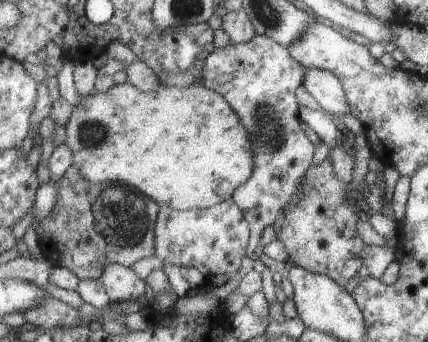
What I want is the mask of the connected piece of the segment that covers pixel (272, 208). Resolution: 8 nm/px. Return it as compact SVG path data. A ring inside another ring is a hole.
M257 35L248 43L214 48L204 57L206 67L202 85L227 99L242 119L242 125L250 131L250 137L254 138L254 173L232 197L245 211L250 223L248 256L251 257L259 254L261 232L265 227L273 226L291 199L301 193L307 173L313 166L316 143L313 135L301 124L302 106L297 97L306 68L292 57L289 48L265 35Z

